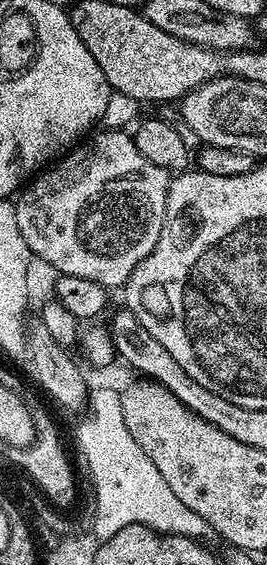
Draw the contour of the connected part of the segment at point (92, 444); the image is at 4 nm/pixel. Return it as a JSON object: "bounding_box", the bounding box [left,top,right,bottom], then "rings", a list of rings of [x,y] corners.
{"bounding_box":[77,387,210,541],"rings":[[[94,387],[91,408],[92,404],[93,413],[83,417],[77,428],[77,448],[93,479],[93,500],[97,503],[97,513],[93,516],[94,534],[106,541],[119,534],[119,530],[138,524],[167,536],[205,538],[201,536],[210,535],[209,524],[175,498],[155,462],[151,462],[151,458],[143,454],[143,446],[131,438],[131,430],[127,430],[127,422],[123,422],[121,392]]]}

